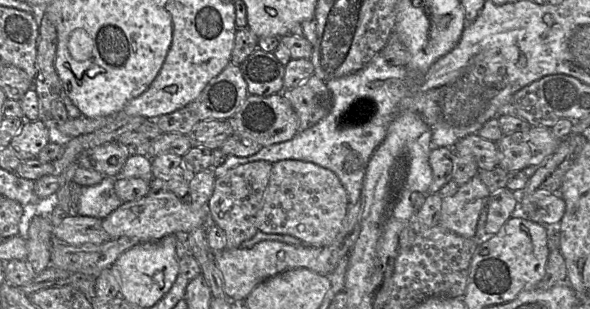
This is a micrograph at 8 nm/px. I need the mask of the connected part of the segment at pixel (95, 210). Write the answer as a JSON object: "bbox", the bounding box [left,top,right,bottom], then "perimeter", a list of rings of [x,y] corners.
{"bbox":[76,176,123,219],"perimeter":[[[104,176],[97,185],[81,186],[76,214],[103,219],[117,209],[123,202],[114,191],[115,180]]]}

